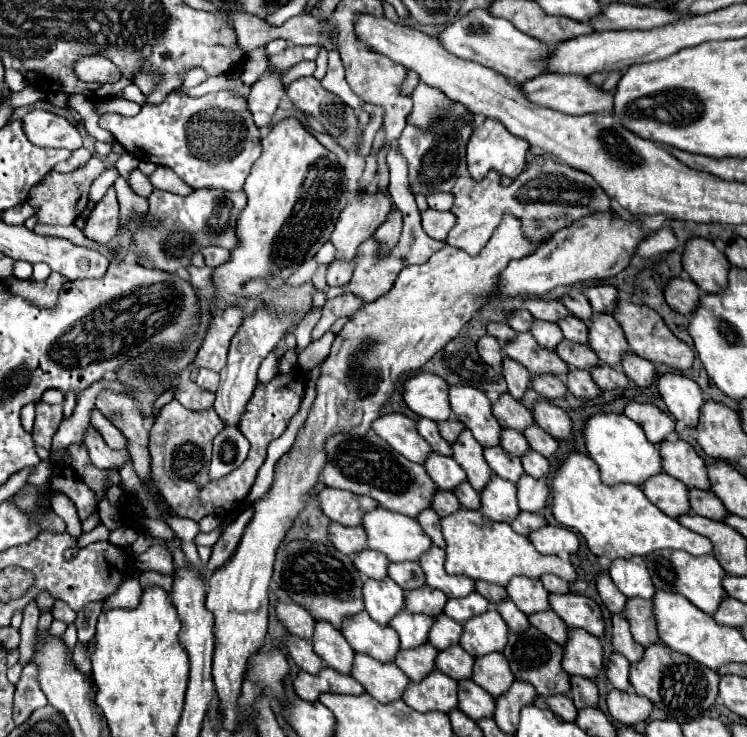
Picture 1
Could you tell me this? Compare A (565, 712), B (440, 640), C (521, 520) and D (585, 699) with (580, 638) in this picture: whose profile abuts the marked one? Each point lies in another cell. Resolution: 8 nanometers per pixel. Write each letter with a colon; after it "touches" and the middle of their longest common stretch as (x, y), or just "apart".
A: apart
B: apart
C: apart
D: touches (582, 676)

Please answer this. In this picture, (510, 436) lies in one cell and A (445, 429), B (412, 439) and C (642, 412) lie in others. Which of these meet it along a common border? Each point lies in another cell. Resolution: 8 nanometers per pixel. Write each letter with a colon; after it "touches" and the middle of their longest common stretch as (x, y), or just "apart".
A: apart
B: apart
C: apart

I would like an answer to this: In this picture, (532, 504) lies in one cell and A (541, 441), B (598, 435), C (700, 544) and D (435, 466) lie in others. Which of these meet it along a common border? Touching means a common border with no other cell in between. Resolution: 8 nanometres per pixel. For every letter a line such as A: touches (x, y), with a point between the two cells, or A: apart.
A: apart
B: apart
C: touches (549, 496)
D: apart

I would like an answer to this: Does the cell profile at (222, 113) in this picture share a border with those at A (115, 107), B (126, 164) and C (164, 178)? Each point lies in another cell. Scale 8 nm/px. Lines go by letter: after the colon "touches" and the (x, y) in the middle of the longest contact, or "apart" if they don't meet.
A: touches (121, 114)
B: touches (133, 155)
C: touches (176, 174)

